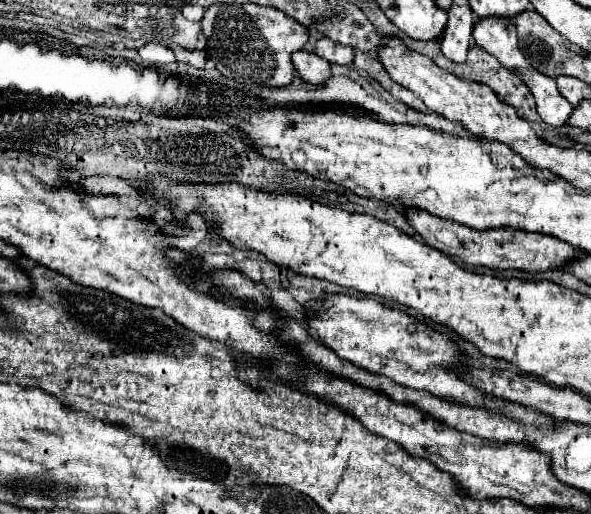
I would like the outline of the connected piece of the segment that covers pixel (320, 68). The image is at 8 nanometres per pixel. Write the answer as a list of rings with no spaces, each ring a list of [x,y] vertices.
[[[306,49],[292,53],[292,65],[302,77],[302,81],[310,85],[322,85],[330,77],[330,63]]]

